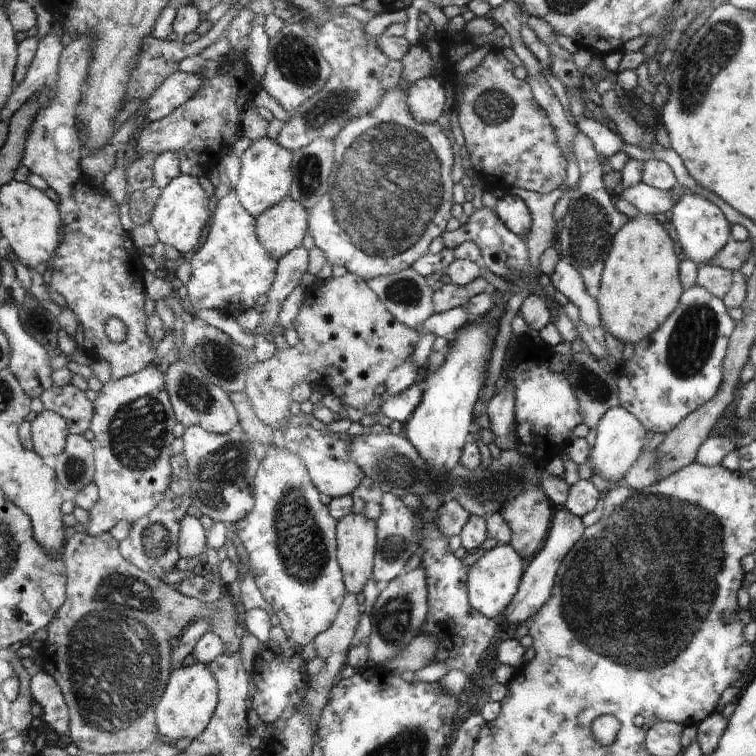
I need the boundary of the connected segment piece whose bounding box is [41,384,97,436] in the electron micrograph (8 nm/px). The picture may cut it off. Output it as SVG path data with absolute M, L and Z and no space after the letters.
M53 386L41 396L41 402L47 412L57 412L69 422L69 432L83 436L93 428L93 418L97 416L95 402L91 402L85 390L71 386Z

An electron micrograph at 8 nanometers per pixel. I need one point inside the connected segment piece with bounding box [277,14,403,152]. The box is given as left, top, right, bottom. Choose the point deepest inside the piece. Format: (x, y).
(361, 72)

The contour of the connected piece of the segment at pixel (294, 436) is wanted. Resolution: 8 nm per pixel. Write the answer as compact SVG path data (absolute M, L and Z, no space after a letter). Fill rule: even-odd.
M309 424L289 426L285 430L285 448L289 448L291 452L299 454L305 460L313 482L331 500L333 498L341 498L341 496L351 496L351 492L365 478L363 470L353 460L351 446L353 446L353 436L349 436L347 432L345 434L333 434L329 430L315 430Z

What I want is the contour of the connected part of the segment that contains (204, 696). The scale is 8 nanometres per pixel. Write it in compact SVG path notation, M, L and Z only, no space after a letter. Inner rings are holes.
M191 658L189 662L181 664L181 668L173 670L173 674L169 674L165 694L161 696L155 710L157 726L163 734L161 740L173 744L179 738L195 740L197 736L201 736L201 732L205 732L207 724L213 720L213 714L217 712L219 696L221 696L221 688L217 684L217 678L209 670L209 666L199 662L197 658Z

